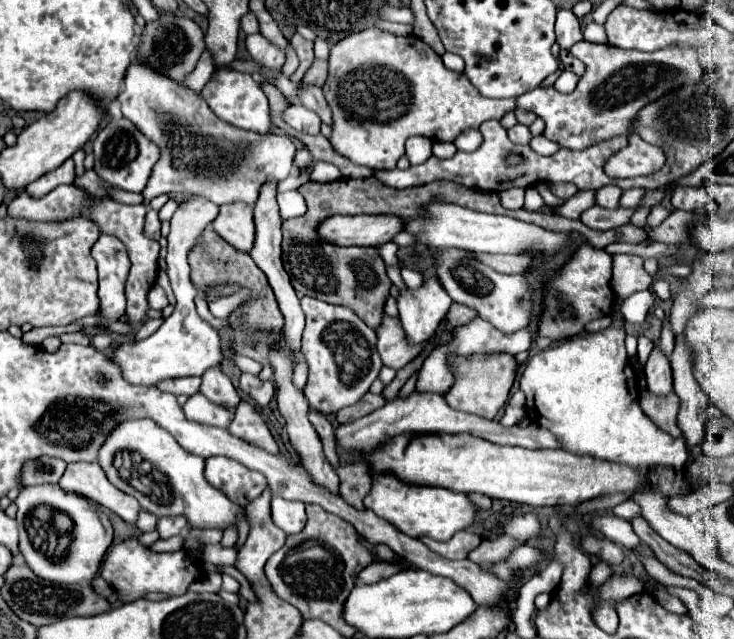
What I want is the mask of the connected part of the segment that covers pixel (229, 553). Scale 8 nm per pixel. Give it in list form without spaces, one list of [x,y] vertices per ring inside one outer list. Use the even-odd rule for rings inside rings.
[[[206,545],[204,547],[204,561],[212,565],[236,565],[238,547],[222,547],[222,545]]]

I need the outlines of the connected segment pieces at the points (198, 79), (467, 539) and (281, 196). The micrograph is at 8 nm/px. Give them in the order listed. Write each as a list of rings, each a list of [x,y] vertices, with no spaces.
[[[205,50],[194,71],[185,79],[185,85],[190,89],[201,92],[205,84],[209,81],[214,70],[214,64],[210,53]]]
[[[460,531],[450,541],[434,541],[430,537],[422,537],[420,541],[430,551],[434,551],[434,553],[446,557],[446,559],[466,559],[468,553],[482,543],[482,539],[476,533],[470,533],[470,531]]]
[[[296,190],[279,193],[277,195],[277,202],[282,221],[288,218],[302,216],[307,210],[304,198]]]

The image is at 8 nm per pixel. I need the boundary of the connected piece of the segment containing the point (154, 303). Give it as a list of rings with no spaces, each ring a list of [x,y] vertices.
[[[154,285],[150,291],[148,291],[148,303],[150,303],[150,309],[164,309],[168,305],[168,299],[166,299],[166,293],[160,285]]]

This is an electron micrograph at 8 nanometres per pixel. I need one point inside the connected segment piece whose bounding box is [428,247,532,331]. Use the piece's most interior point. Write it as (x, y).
(505, 301)

